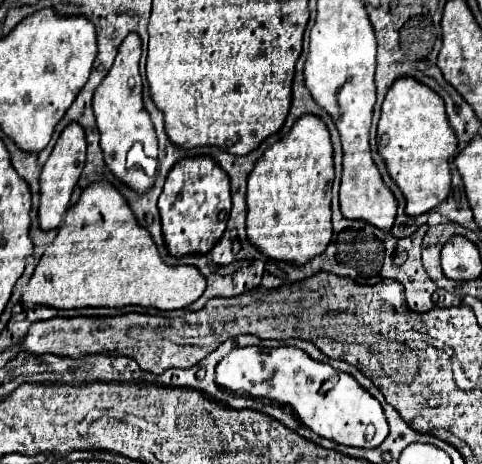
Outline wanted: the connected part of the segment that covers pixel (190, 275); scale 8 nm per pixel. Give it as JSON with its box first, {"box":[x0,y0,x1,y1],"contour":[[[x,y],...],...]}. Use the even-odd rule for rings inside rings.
{"box":[21,181,207,311],"contour":[[[99,181],[91,183],[91,187],[87,187],[81,193],[79,201],[67,209],[55,241],[47,247],[33,277],[21,291],[21,303],[23,307],[45,305],[53,309],[81,309],[81,307],[119,309],[127,305],[141,305],[155,307],[159,311],[173,311],[185,309],[191,303],[195,303],[203,295],[205,285],[207,283],[203,275],[199,275],[195,267],[165,265],[159,257],[159,251],[149,231],[143,231],[143,227],[135,223],[135,215],[131,215],[131,209],[127,207],[127,203],[123,203],[119,191],[113,185]]]}

